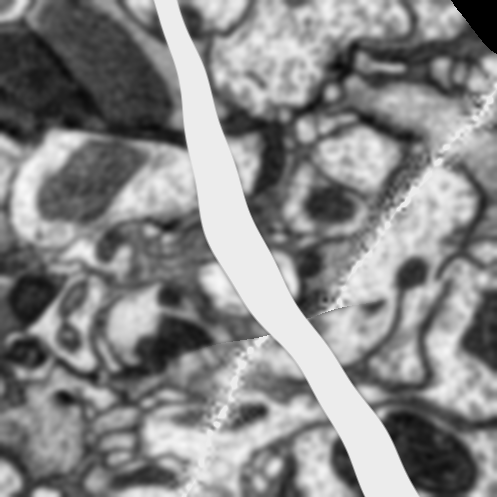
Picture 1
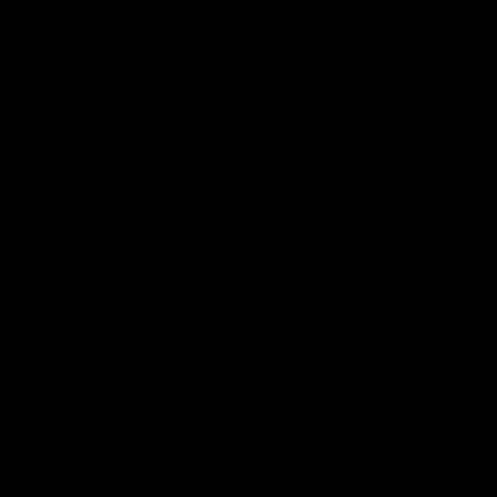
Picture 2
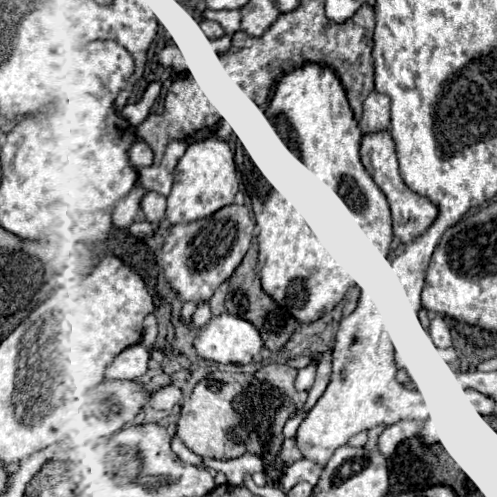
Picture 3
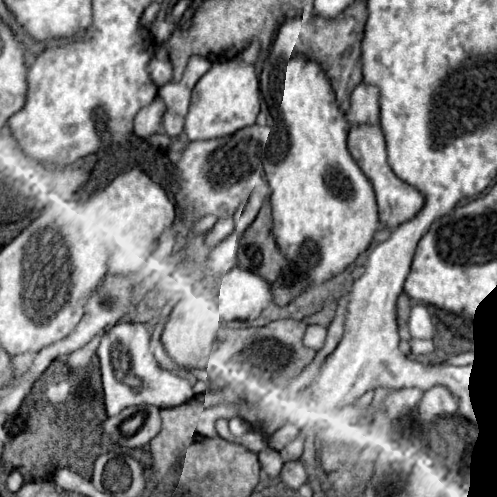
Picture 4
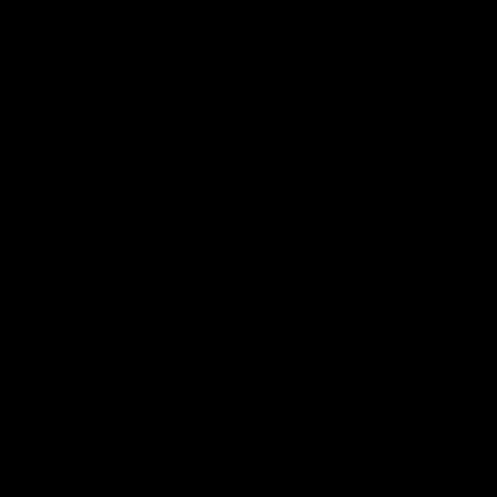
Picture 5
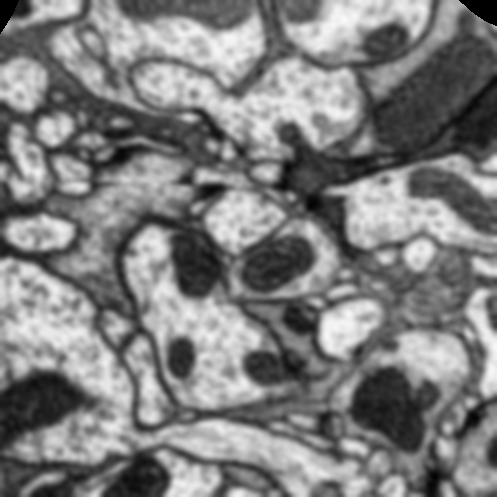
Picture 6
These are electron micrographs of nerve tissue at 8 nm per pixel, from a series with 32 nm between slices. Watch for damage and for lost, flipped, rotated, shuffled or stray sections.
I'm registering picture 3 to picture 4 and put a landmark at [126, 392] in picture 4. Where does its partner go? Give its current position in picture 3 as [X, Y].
[137, 495]

